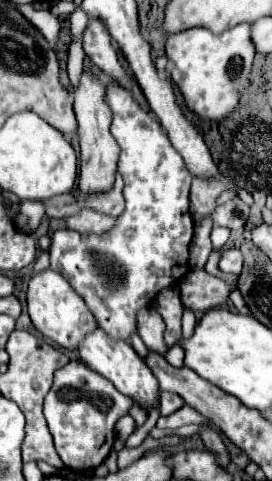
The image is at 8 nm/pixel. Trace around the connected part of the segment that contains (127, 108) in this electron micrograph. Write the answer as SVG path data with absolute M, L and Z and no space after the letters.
M109 83L109 105L113 111L113 125L111 133L121 147L119 157L119 173L123 175L125 187L125 211L123 217L117 217L117 225L103 237L83 239L77 231L67 227L55 229L53 243L51 243L51 269L61 273L71 287L87 301L91 313L97 319L97 325L107 331L115 339L129 339L135 329L135 313L143 305L151 303L155 295L181 281L181 277L189 271L189 243L193 237L193 219L189 213L189 187L191 175L185 169L183 157L173 149L169 143L163 127L159 121L133 97L131 91L119 87L117 83Z

